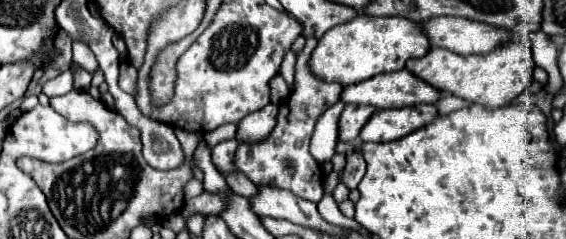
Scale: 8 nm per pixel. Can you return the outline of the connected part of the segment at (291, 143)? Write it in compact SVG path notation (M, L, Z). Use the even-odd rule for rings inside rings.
M309 36L303 50L297 54L295 62L295 82L293 82L293 92L285 98L287 102L279 106L277 114L277 124L273 132L259 142L239 142L237 152L233 158L233 164L237 170L241 170L253 184L269 184L277 188L291 190L295 196L319 202L323 196L321 180L323 172L315 158L309 154L309 140L315 128L317 118L335 102L339 102L339 96L343 92L341 84L327 84L327 82L317 82L313 74L309 74L309 56L313 48L317 46L317 38ZM333 102L333 104L331 104Z

